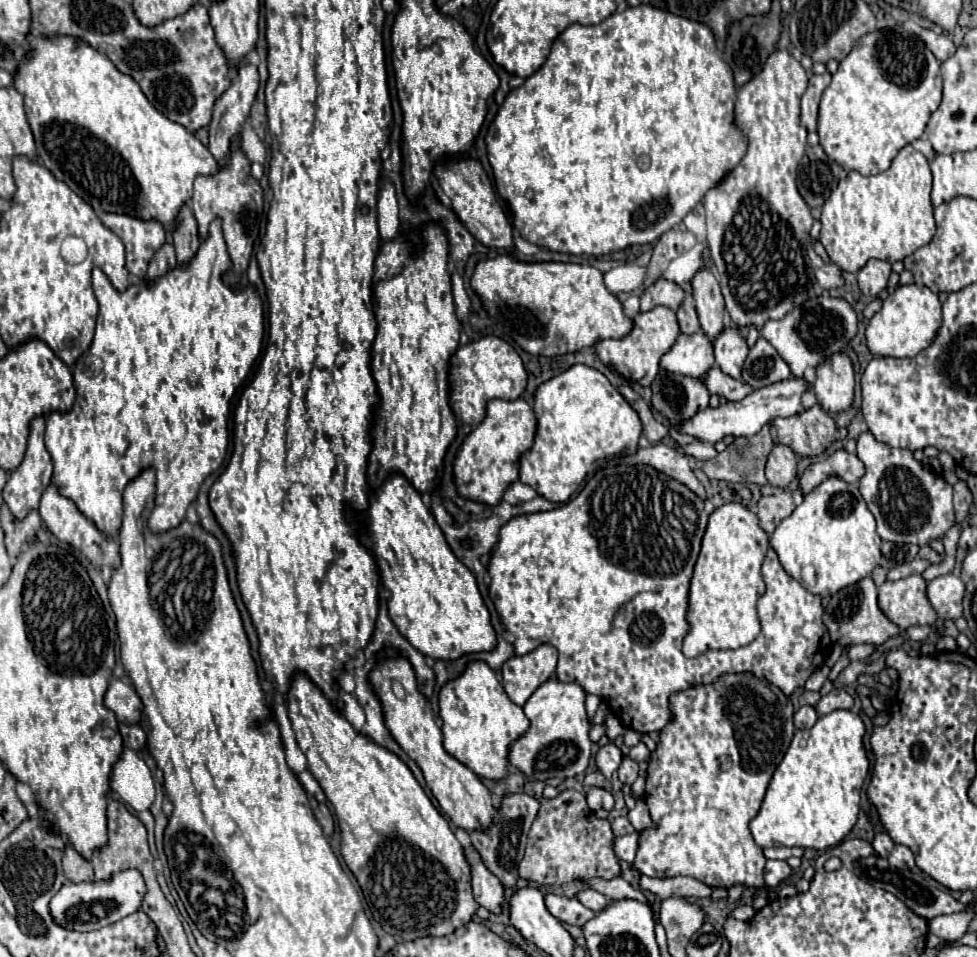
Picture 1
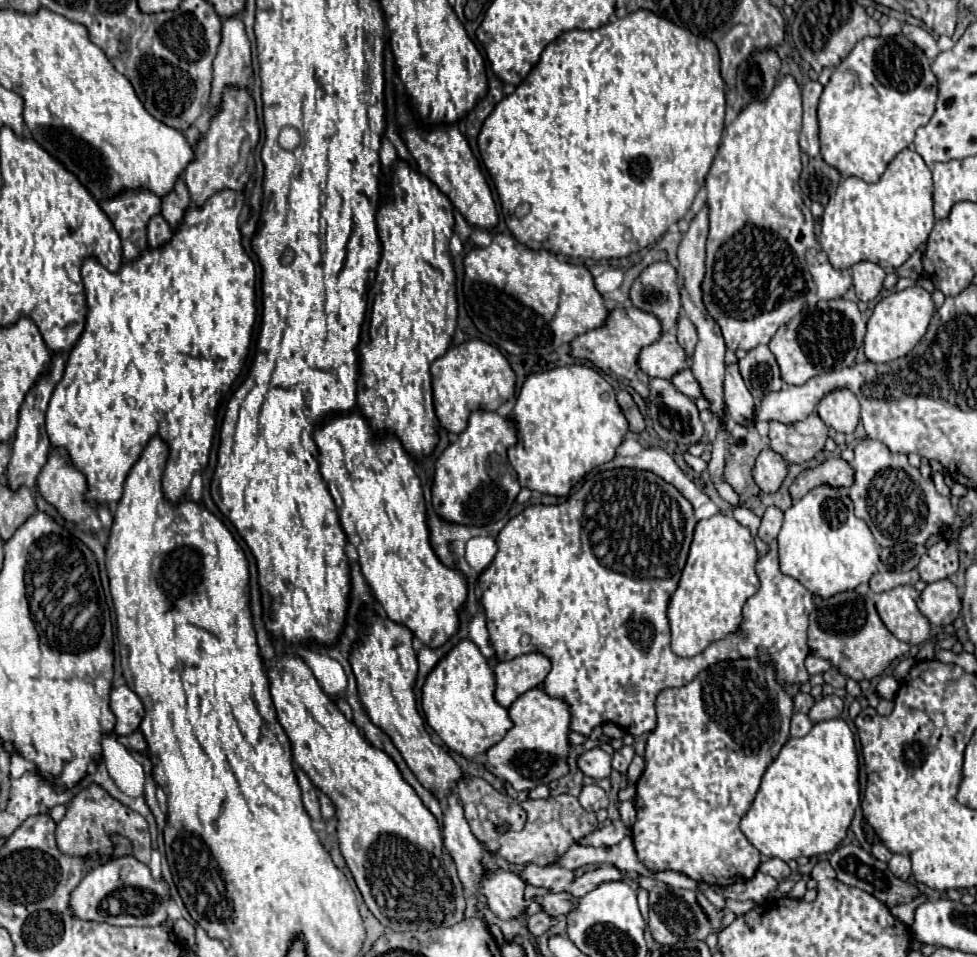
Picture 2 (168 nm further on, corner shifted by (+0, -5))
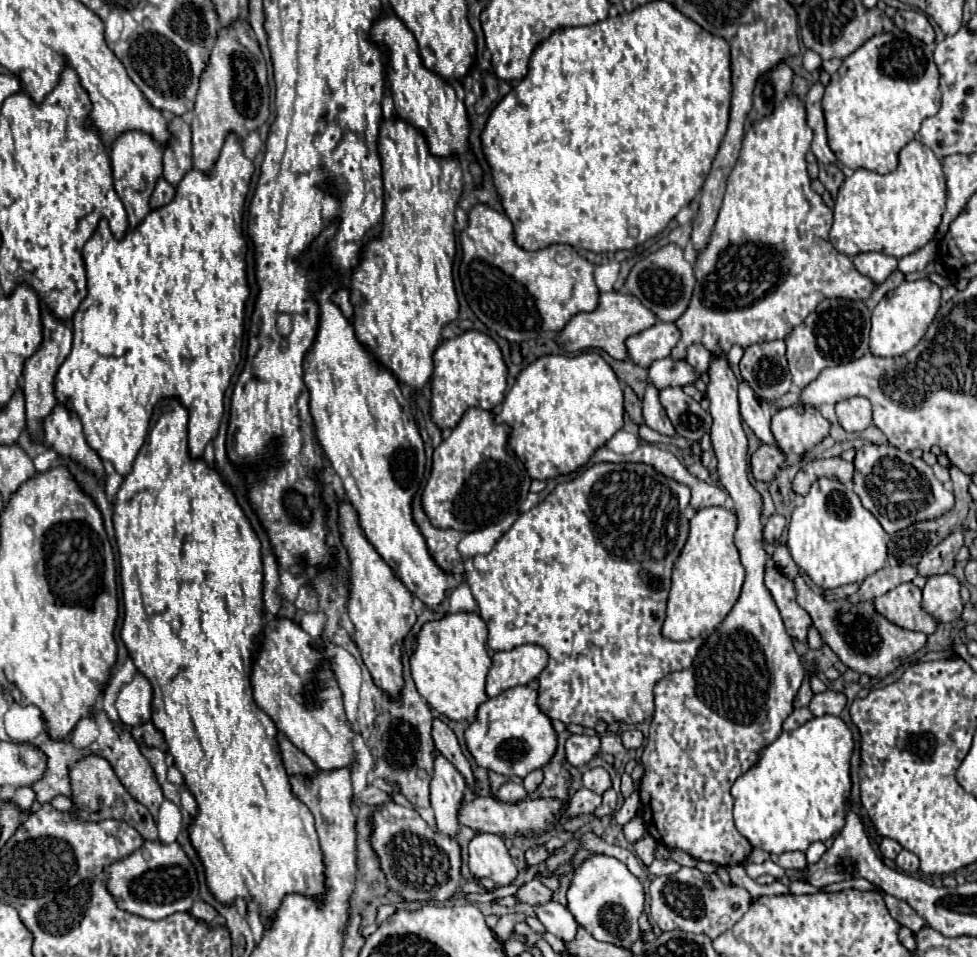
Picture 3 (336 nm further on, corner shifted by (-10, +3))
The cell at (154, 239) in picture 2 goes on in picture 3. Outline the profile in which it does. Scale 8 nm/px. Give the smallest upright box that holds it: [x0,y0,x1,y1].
[150,178,174,206]

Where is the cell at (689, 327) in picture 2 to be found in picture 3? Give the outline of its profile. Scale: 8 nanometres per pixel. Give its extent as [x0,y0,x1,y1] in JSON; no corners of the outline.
[686,346,712,374]

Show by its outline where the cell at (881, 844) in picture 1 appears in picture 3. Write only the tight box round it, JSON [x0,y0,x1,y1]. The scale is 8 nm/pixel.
[880,838,902,860]

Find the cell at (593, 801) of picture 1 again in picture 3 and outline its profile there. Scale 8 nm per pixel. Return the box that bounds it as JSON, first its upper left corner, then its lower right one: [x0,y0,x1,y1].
[582,768,612,794]

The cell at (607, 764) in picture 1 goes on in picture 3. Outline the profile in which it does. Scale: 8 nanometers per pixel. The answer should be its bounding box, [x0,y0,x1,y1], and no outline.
[566,734,600,766]

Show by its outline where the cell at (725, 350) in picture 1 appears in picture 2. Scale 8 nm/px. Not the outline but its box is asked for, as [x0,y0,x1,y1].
[724,362,754,426]

